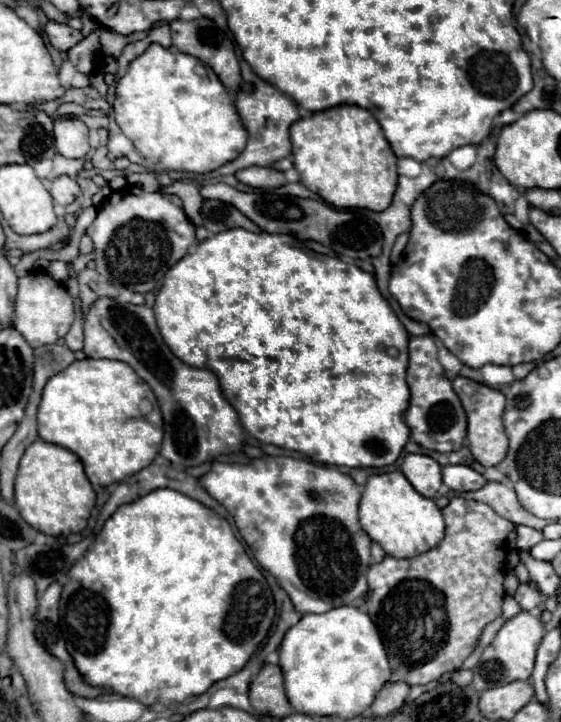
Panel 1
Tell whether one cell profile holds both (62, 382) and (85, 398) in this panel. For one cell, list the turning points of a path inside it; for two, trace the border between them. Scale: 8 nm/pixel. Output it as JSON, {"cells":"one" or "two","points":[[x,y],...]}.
{"cells":"one","points":[[64,382]]}

